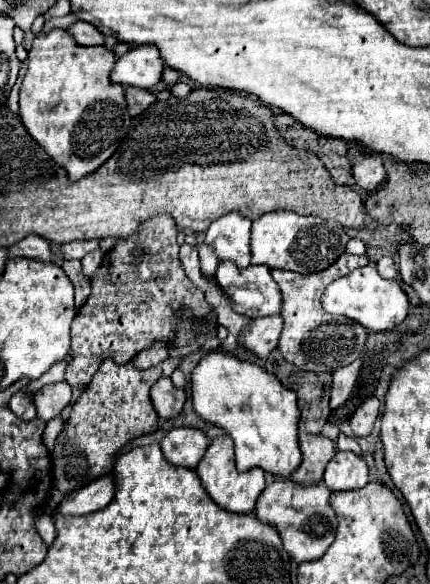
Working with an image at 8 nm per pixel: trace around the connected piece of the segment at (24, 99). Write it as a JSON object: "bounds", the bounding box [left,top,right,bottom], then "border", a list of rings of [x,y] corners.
{"bounds":[19,28,131,180],"border":[[[53,28],[49,34],[39,32],[33,38],[29,50],[29,68],[19,90],[19,112],[29,134],[47,150],[57,164],[61,164],[71,180],[91,174],[99,168],[119,146],[129,130],[131,116],[125,104],[125,94],[121,84],[113,84],[109,74],[117,62],[117,56],[107,46],[79,46],[67,30]]]}

